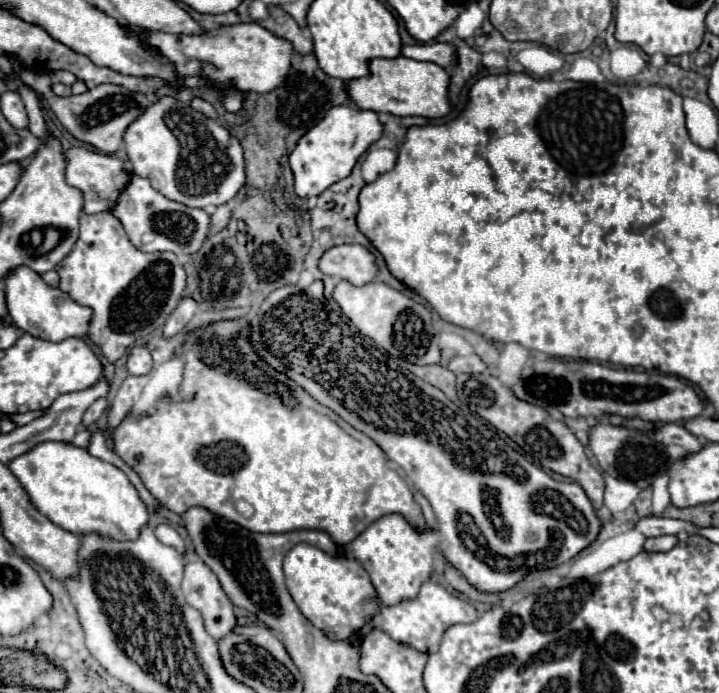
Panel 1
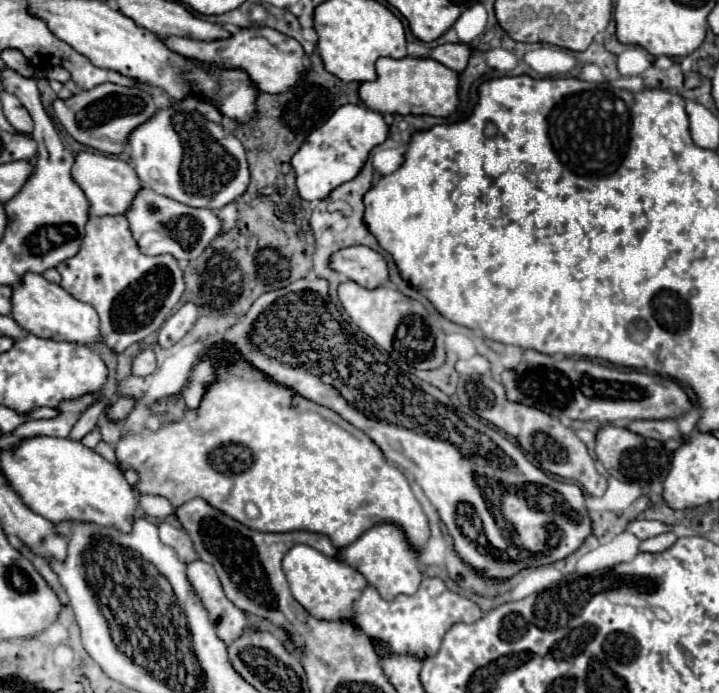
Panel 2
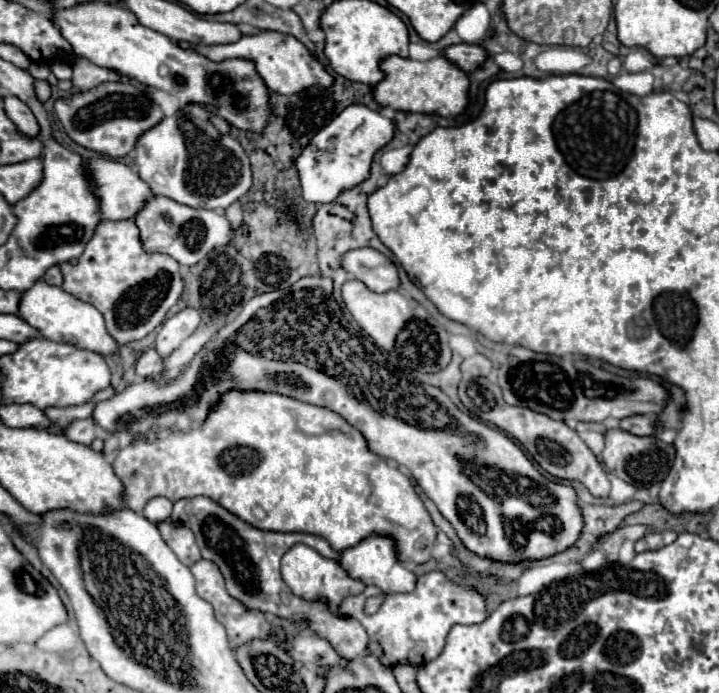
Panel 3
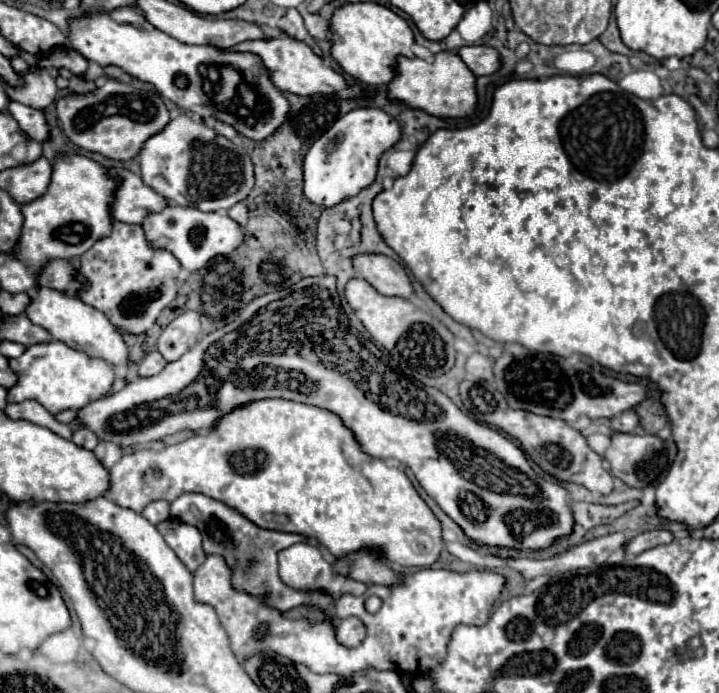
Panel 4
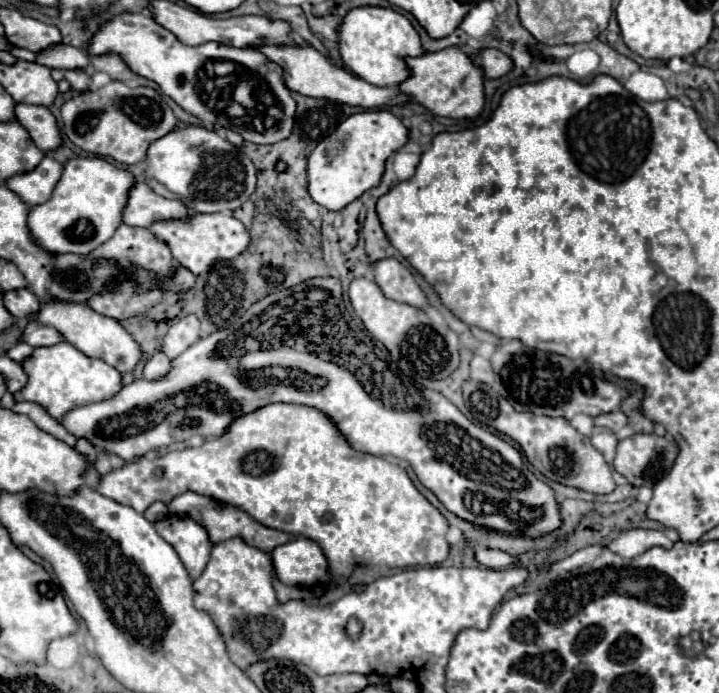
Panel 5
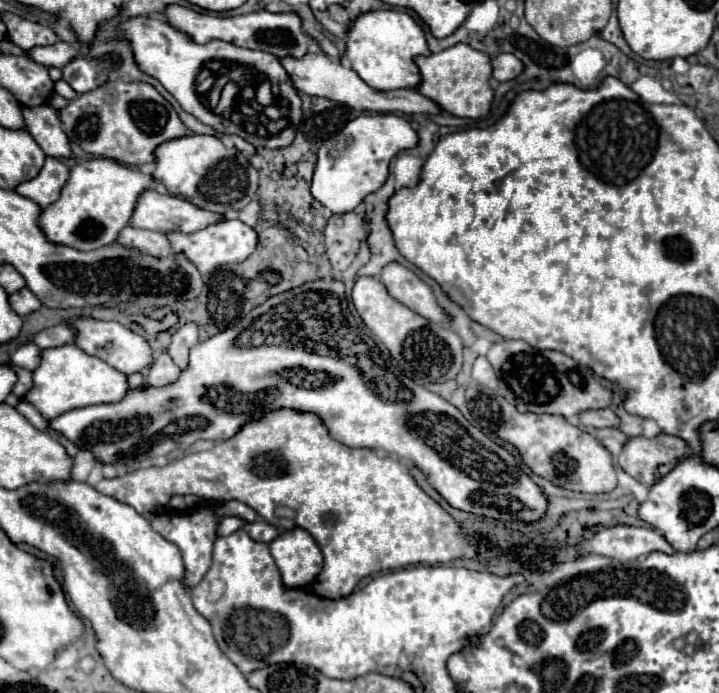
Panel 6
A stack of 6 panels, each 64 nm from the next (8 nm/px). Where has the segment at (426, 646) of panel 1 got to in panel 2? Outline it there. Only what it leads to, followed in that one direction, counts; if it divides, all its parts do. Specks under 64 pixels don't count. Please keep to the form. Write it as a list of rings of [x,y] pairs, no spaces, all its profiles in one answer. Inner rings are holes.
[[[424,578],[414,596],[402,594],[392,602],[382,600],[376,588],[368,586],[364,594],[354,602],[354,610],[356,610],[358,626],[362,626],[362,632],[366,636],[376,638],[380,644],[388,646],[396,654],[410,652],[418,658],[434,656],[440,648],[440,642],[446,630],[452,624],[458,624],[458,622],[472,624],[482,616],[480,608],[472,600],[456,592],[450,592],[440,578]]]

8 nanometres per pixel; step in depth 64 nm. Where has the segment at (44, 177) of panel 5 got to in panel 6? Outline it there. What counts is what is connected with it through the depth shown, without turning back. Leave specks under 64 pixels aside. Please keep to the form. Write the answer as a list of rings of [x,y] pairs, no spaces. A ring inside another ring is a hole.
[[[46,158],[38,176],[34,176],[26,182],[20,182],[14,190],[20,196],[36,202],[40,208],[46,208],[48,204],[52,204],[58,198],[66,180],[68,180],[68,168],[56,158]]]

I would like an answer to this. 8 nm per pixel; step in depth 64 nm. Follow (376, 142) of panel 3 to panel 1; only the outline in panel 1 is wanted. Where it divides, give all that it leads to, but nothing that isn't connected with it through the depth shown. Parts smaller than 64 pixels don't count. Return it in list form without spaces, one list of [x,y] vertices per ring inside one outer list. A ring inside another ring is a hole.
[[[332,106],[322,122],[312,126],[290,154],[290,168],[294,172],[294,188],[302,198],[322,194],[330,184],[346,178],[354,168],[356,160],[366,152],[366,148],[376,142],[382,134],[382,124],[376,112],[358,110],[354,106]]]

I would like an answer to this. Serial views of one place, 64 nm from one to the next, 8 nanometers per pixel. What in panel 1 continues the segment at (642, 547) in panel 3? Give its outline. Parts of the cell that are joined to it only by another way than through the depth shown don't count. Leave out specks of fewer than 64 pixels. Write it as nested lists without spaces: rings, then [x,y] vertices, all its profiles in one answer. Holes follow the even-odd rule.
[[[658,536],[658,538],[648,538],[644,544],[644,550],[666,552],[666,550],[672,550],[676,544],[678,544],[678,536]]]

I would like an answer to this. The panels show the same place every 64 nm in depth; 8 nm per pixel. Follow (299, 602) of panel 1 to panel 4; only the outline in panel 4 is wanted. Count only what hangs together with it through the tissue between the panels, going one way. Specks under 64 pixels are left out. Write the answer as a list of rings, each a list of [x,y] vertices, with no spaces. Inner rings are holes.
[[[298,542],[286,550],[282,550],[278,554],[278,566],[280,566],[280,578],[286,586],[294,588],[294,590],[302,590],[302,592],[314,592],[314,590],[324,590],[328,592],[334,600],[340,598],[342,594],[364,594],[366,592],[366,584],[356,582],[348,576],[336,574],[330,566],[330,562],[320,554],[318,546],[306,544],[306,542]]]

